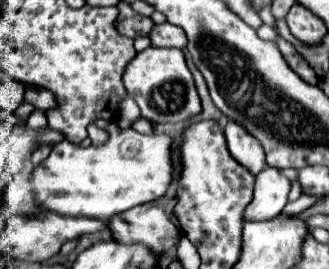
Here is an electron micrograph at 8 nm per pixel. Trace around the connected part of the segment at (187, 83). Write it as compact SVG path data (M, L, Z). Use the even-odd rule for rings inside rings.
M146 48L138 52L122 74L124 88L138 104L142 118L150 122L184 122L200 112L200 96L194 86L194 78L186 66L184 54L178 48Z

